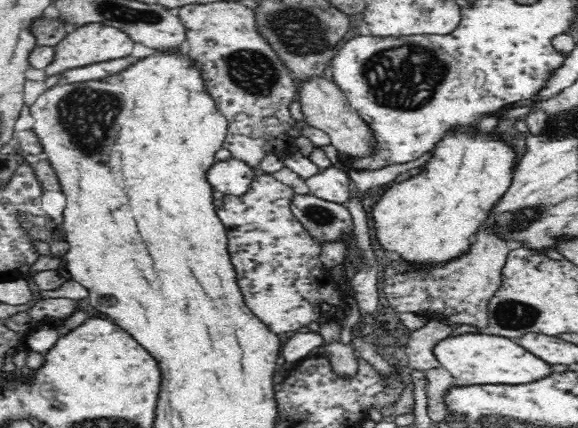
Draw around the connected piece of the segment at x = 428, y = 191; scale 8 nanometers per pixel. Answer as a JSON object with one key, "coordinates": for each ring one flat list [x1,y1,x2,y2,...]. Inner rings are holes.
{"coordinates":[[478,120,473,124,450,126,435,141,428,163,420,166,420,173,388,188,373,206,372,216,376,237,382,249,398,253,400,259,429,266,444,263,466,253,481,225,488,219,492,206,511,186,518,151,500,131,478,131]]}

